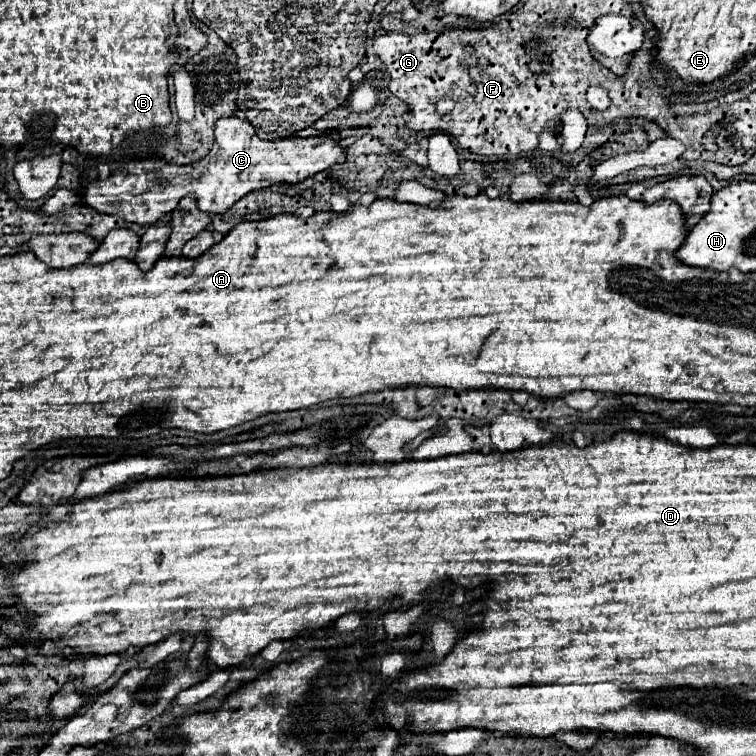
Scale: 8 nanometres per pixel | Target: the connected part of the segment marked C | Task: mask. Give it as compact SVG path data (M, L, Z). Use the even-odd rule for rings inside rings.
M230 116L230 118L220 118L216 122L216 128L214 128L214 146L210 150L210 154L206 158L202 158L200 162L194 162L194 164L186 164L186 166L176 166L176 164L168 164L168 162L162 162L162 160L144 160L144 162L130 162L126 168L114 172L110 178L106 180L96 180L96 182L90 182L84 190L84 204L86 206L92 206L96 208L98 212L104 212L104 214L114 214L114 216L120 216L122 220L126 222L136 222L140 226L146 226L146 224L154 224L158 218L162 218L166 212L172 212L178 202L188 196L188 194L194 194L198 204L204 206L206 202L206 208L202 208L204 212L210 212L210 214L222 214L226 212L236 200L240 200L242 196L246 196L248 192L252 190L260 190L260 188L266 188L266 186L272 186L276 182L288 182L288 184L296 184L296 182L302 182L304 178L316 174L316 172L322 172L322 170L328 170L330 166L334 164L340 164L342 160L346 158L344 154L344 148L340 148L334 140L328 140L326 136L316 136L316 138L296 138L296 136L290 136L290 138L278 138L278 140L262 140L258 138L254 126L248 122L248 120L242 120L242 118L236 118L236 116ZM122 172L126 174L132 174L136 178L146 178L146 180L166 180L166 186L158 184L156 182L156 188L142 188L142 186L136 186L136 182L130 182L132 188L122 188Z

